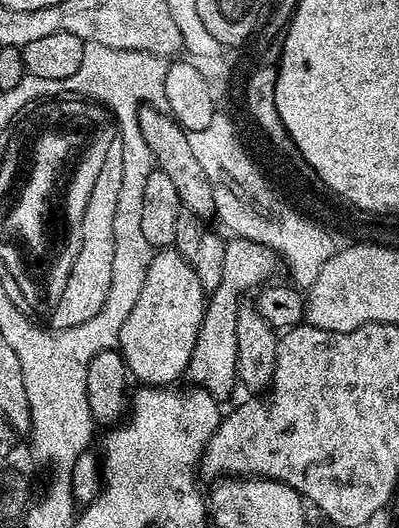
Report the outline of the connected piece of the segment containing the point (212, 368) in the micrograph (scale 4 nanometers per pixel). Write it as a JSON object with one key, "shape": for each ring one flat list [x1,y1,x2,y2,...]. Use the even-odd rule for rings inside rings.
{"shape":[[231,238,225,246,225,274,221,286,206,297,203,306,203,325,199,328,197,342,193,342,193,354,185,380,191,386,202,386,212,394,231,392,237,388,237,314,241,307,243,292,258,289,272,279,271,276,281,268,281,261,270,248,255,240],[271,276,271,277,270,277]]}

